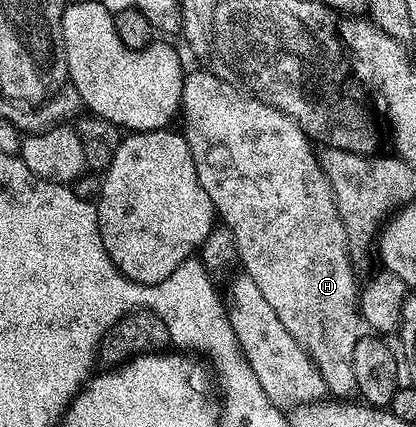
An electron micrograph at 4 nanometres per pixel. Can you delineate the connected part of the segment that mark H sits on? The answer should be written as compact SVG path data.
M207 70L199 71L189 71L185 75L180 104L182 120L184 118L182 135L196 163L198 182L202 186L202 190L206 190L215 215L219 219L221 216L224 219L221 221L231 228L236 239L236 255L239 263L241 265L244 263L243 271L254 282L254 286L258 286L258 290L262 290L262 298L266 298L266 302L270 302L270 307L274 310L274 314L278 314L282 326L286 326L286 330L290 330L292 337L304 347L305 352L314 361L316 369L322 374L322 378L326 382L328 392L336 398L351 397L348 395L353 395L356 392L354 346L360 341L362 335L358 284L356 288L356 276L352 273L354 265L352 257L348 255L346 230L342 226L342 218L336 209L336 199L332 196L332 187L320 165L317 149L310 143L308 135L286 114L282 114L282 110L278 110L269 104L263 104L261 100L255 100L248 93L237 90L233 84L228 84L222 78L218 78L213 72Z

